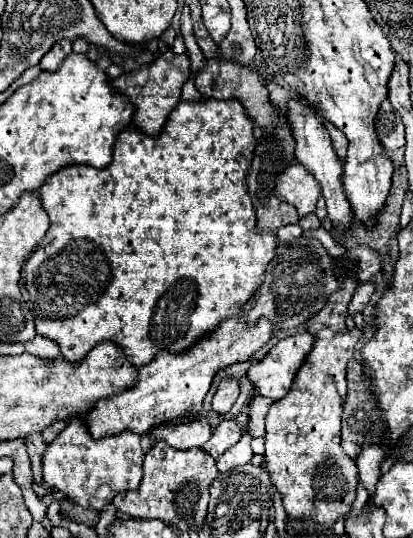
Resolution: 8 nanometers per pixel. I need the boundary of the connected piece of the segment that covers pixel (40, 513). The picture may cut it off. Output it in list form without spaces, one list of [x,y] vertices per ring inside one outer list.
[[[32,489],[22,490],[25,504],[34,520],[41,522],[47,512],[48,506],[42,503]]]

